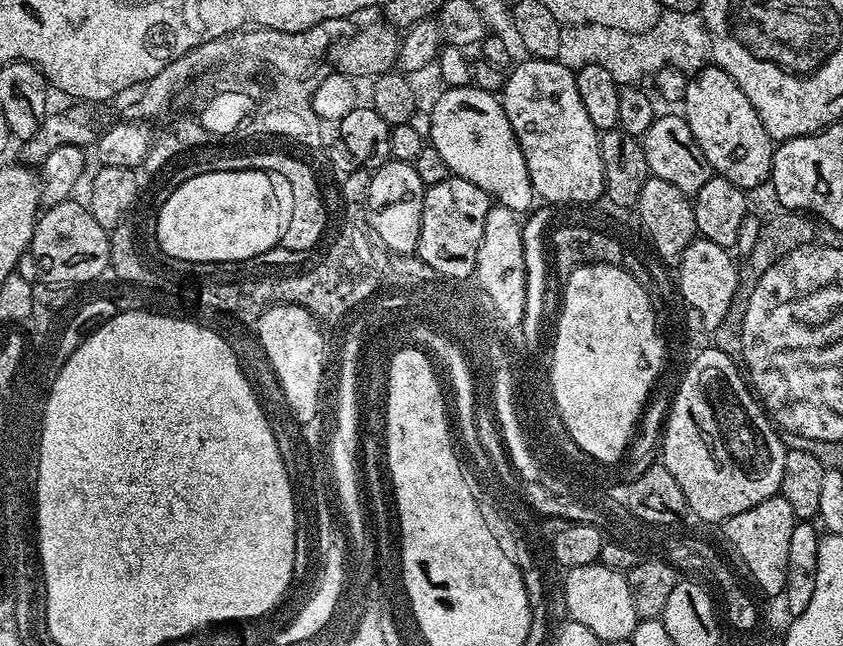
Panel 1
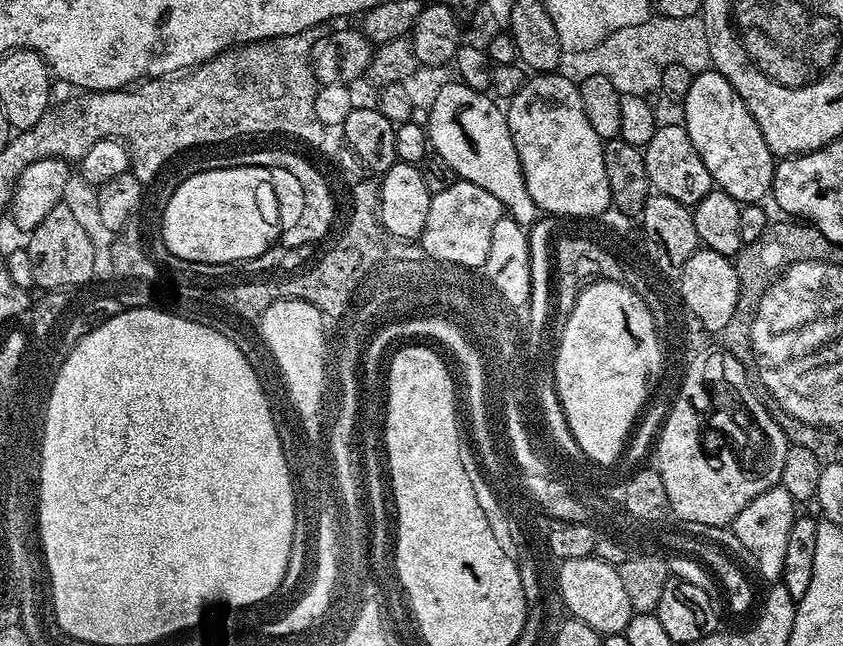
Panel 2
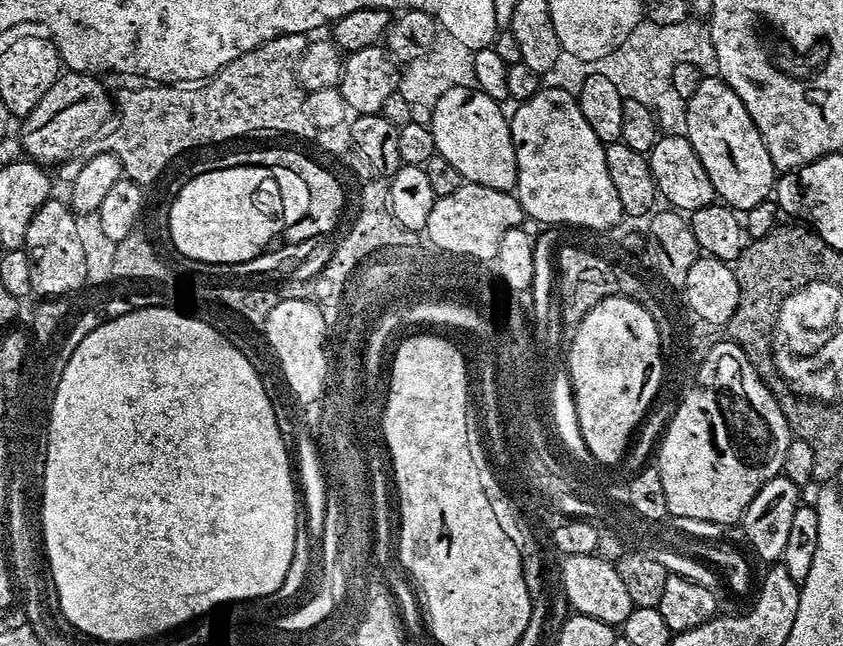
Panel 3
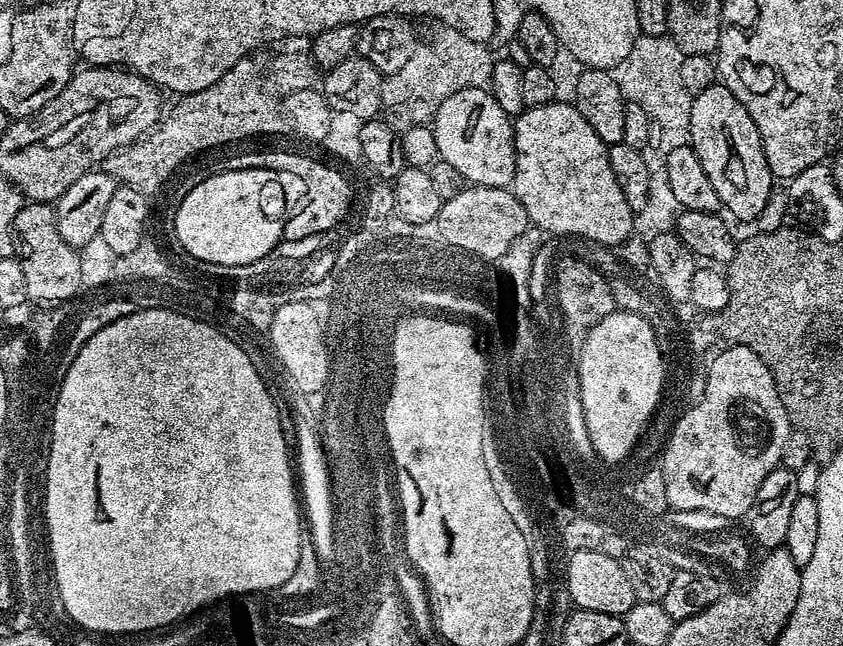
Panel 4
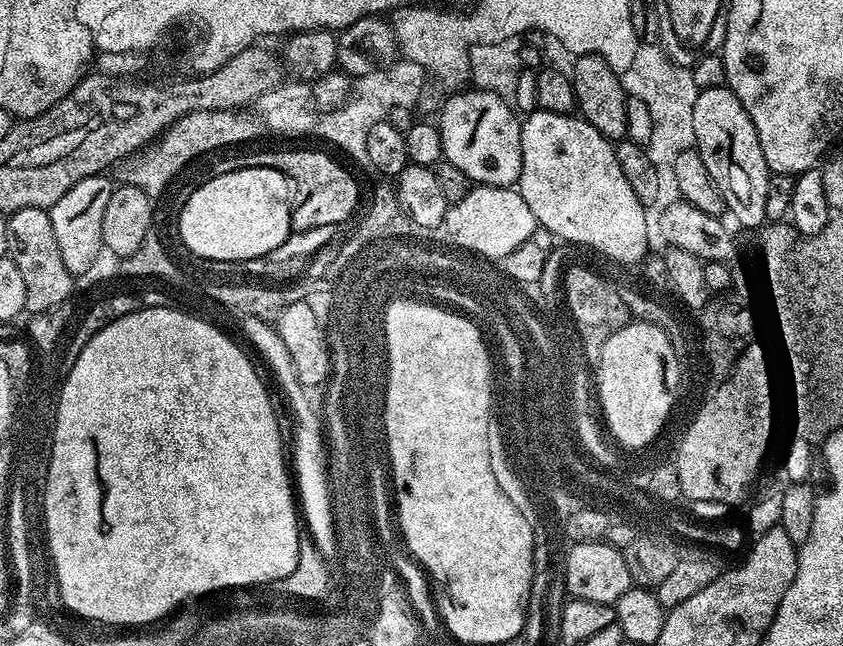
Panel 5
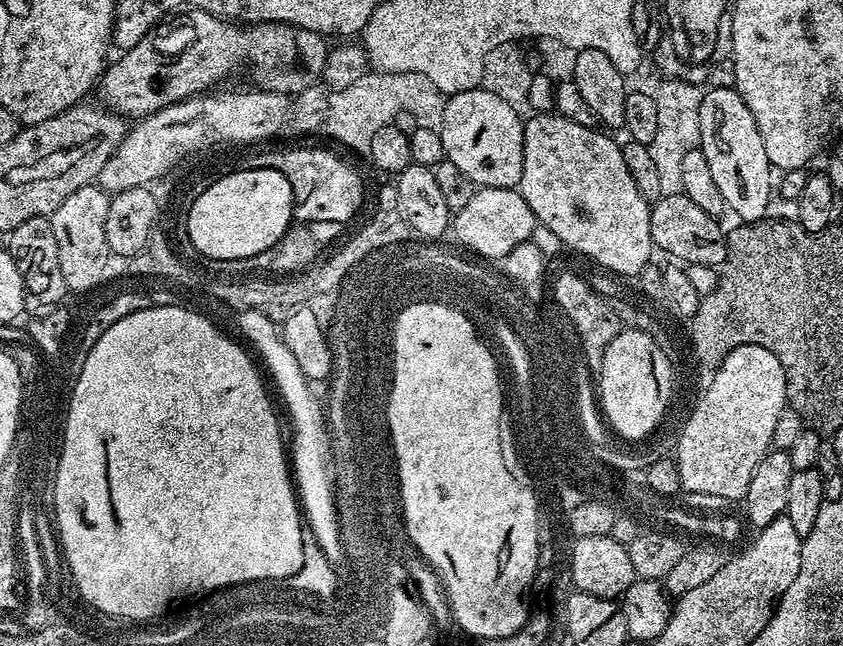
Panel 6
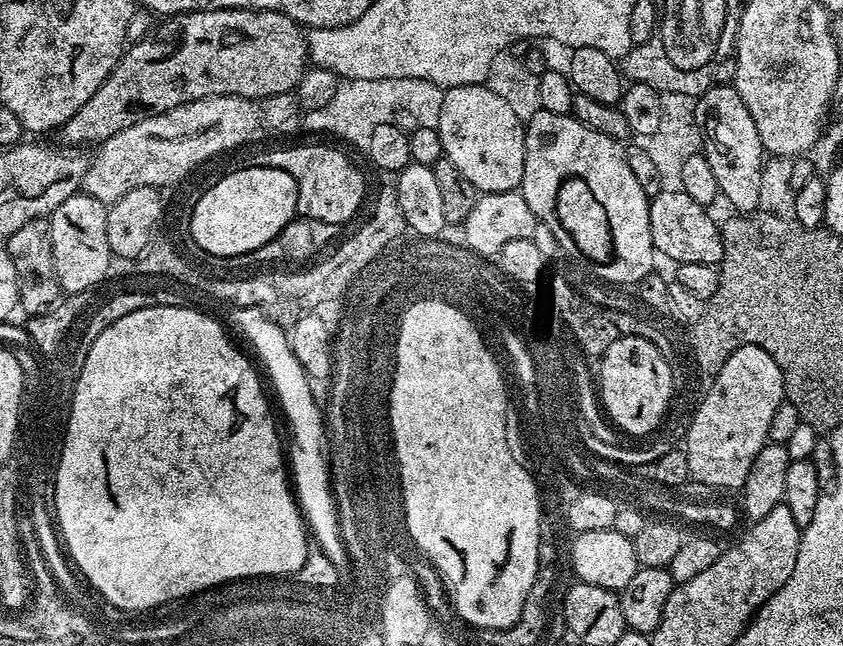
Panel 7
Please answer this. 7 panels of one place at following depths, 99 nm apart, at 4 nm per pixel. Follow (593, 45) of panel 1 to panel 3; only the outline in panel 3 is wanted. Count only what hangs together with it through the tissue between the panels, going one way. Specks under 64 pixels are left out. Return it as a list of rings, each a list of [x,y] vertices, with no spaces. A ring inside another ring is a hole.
[[[642,22],[638,26],[634,26],[634,30],[630,30],[630,34],[626,38],[626,42],[622,42],[622,46],[618,46],[618,50],[614,50],[610,54],[606,54],[606,58],[601,60],[579,60],[574,58],[574,54],[562,51],[555,59],[554,66],[548,73],[542,76],[543,83],[550,88],[579,88],[582,90],[580,76],[601,76],[602,78],[610,78],[610,82],[614,82],[614,87],[618,90],[618,94],[622,94],[625,100],[633,100],[634,102],[642,102],[642,106],[649,108],[656,116],[656,122],[660,126],[661,133],[670,136],[682,136],[687,133],[686,114],[688,113],[688,105],[679,94],[674,90],[674,82],[672,75],[674,74],[674,66],[680,60],[695,61],[696,57],[696,32],[692,28],[688,28],[687,23],[682,24],[654,24],[651,22]]]

